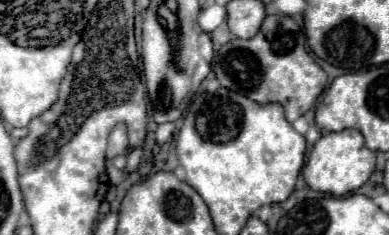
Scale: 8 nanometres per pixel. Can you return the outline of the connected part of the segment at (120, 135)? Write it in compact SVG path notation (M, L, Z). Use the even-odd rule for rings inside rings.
M118 124L110 134L106 156L114 158L118 154L128 154L128 148L130 148L128 146L128 128L126 128L126 124Z

